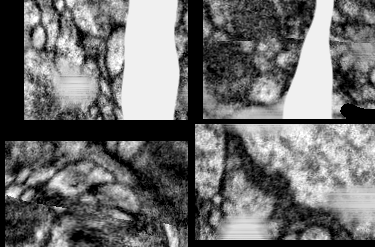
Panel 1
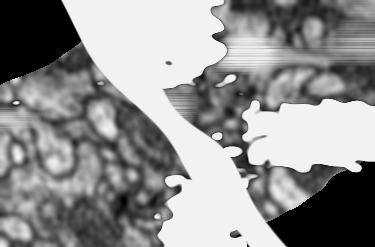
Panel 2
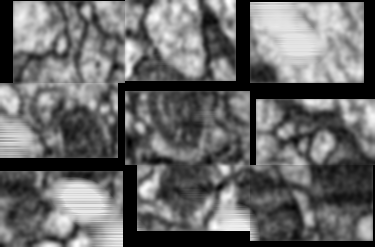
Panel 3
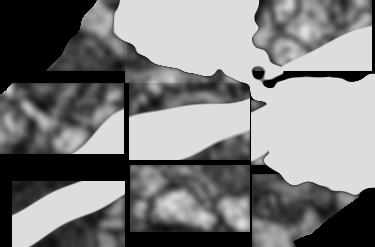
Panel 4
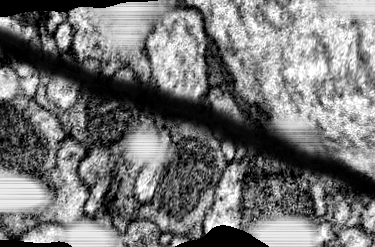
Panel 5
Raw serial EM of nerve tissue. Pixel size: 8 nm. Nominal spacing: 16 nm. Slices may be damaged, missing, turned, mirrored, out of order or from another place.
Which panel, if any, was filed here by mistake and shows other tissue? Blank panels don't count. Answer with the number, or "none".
none

